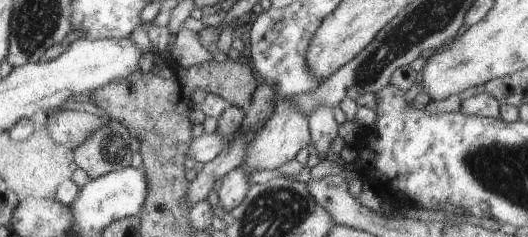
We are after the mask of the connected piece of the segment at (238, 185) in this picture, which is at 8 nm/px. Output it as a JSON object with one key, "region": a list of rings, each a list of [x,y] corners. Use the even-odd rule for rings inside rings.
{"region":[[[242,167],[228,171],[221,178],[221,185],[216,191],[217,206],[224,212],[233,209],[245,197],[249,186],[249,177],[243,173]]]}

